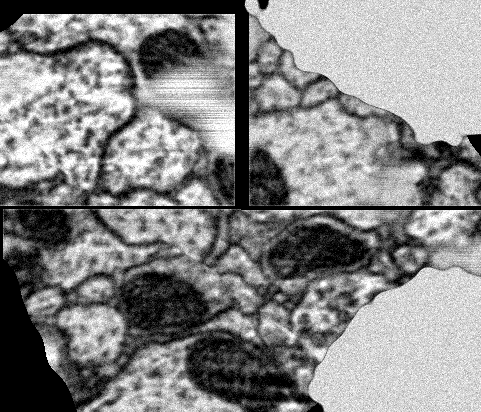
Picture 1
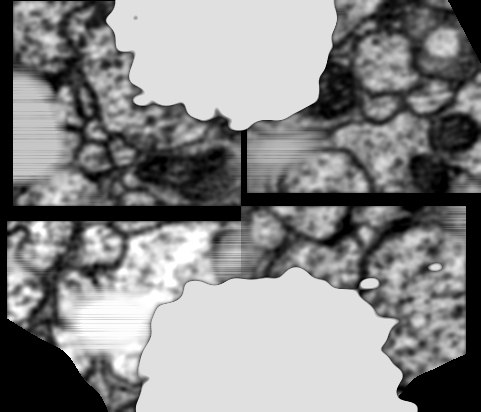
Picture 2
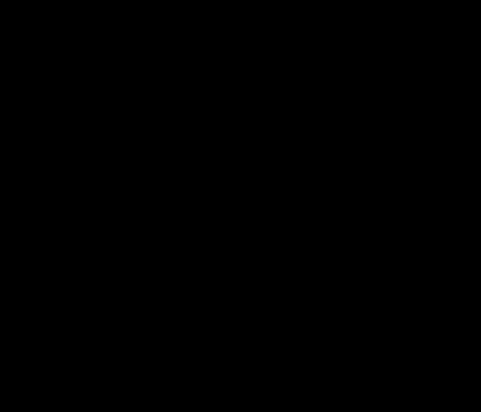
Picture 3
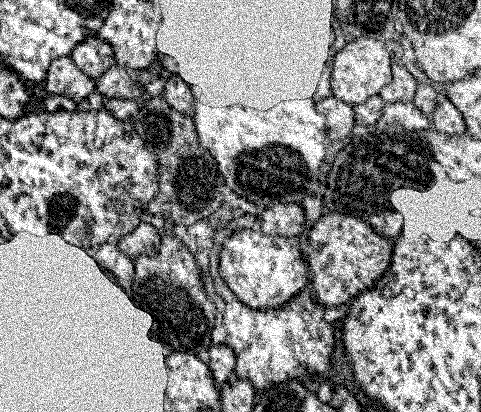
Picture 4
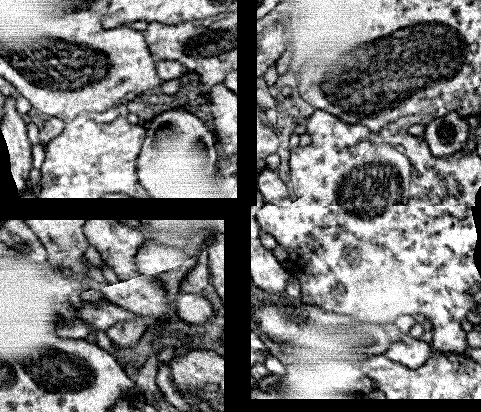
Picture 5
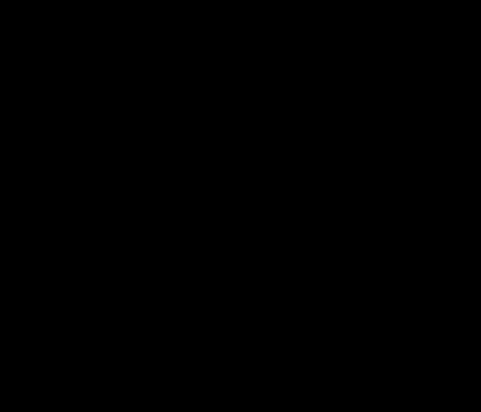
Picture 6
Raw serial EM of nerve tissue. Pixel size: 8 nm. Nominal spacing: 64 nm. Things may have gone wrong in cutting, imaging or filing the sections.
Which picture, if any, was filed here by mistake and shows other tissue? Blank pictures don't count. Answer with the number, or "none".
5

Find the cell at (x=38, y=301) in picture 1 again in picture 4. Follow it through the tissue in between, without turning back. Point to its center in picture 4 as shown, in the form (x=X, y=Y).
(x=238, y=399)

